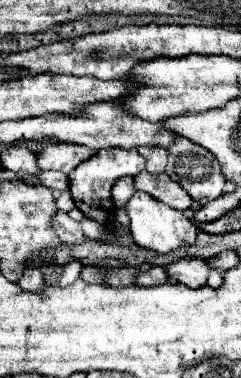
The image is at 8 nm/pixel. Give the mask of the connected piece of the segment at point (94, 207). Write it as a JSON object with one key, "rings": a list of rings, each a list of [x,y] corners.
{"rings":[[[109,148],[99,150],[93,158],[81,162],[71,174],[69,174],[69,192],[77,204],[77,208],[91,220],[103,226],[99,242],[113,242],[119,232],[115,226],[115,204],[111,200],[111,188],[113,184],[123,176],[137,176],[141,170],[145,170],[145,160],[135,150],[123,150],[123,148]]]}

